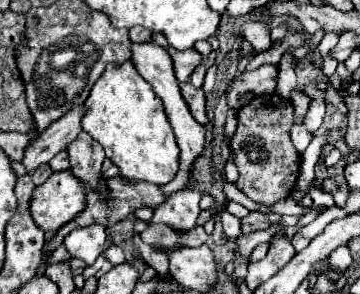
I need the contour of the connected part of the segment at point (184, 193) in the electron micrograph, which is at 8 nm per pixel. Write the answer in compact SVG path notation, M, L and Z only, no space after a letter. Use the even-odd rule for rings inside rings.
M180 190L166 196L166 202L154 210L150 224L166 224L176 230L190 230L196 224L200 214L200 192L196 190Z

